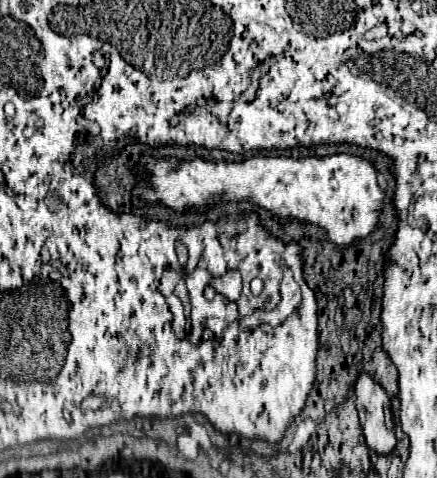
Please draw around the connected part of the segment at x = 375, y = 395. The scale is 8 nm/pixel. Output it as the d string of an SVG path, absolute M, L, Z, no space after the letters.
M369 374L359 376L355 392L357 392L355 404L359 410L359 422L367 446L377 454L391 454L397 448L399 440L395 432L385 426L385 408L391 408L387 392Z

